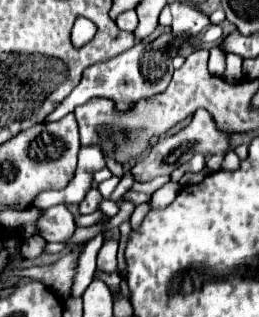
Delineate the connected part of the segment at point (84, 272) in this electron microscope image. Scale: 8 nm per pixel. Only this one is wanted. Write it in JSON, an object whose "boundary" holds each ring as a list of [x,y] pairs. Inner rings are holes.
{"boundary":[[[96,235],[94,239],[90,239],[84,245],[82,253],[78,255],[76,269],[74,269],[76,271],[74,273],[74,283],[72,283],[72,289],[70,289],[70,297],[80,297],[86,291],[86,287],[90,285],[90,281],[92,281],[92,277],[96,273],[96,253],[102,247],[102,243],[104,243],[104,237]]]}

